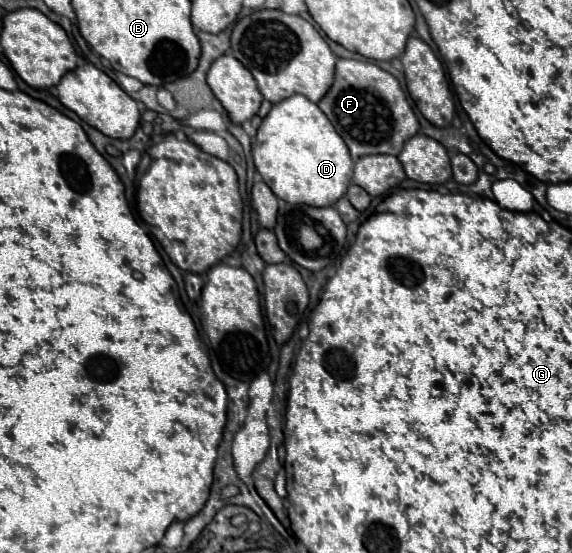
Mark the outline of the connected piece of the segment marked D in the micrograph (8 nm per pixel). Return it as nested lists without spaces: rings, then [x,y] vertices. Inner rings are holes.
[[[294,94],[272,106],[270,114],[262,120],[258,128],[252,154],[254,154],[254,166],[260,172],[262,180],[270,186],[270,190],[280,200],[290,202],[290,204],[306,204],[314,208],[334,206],[346,194],[348,182],[352,178],[354,164],[352,164],[350,152],[346,150],[346,144],[342,142],[332,122],[326,118],[326,114],[302,94]]]

